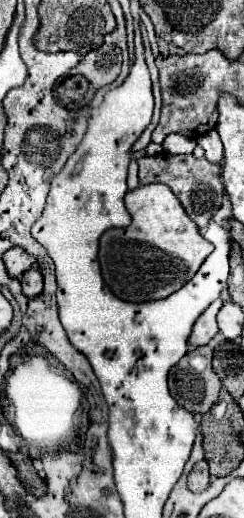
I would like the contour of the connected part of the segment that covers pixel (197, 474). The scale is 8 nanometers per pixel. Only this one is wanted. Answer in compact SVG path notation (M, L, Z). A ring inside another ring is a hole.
M198 461L192 469L192 473L188 475L188 489L194 493L200 493L204 489L208 489L210 485L210 473L208 473L208 463L206 461Z

